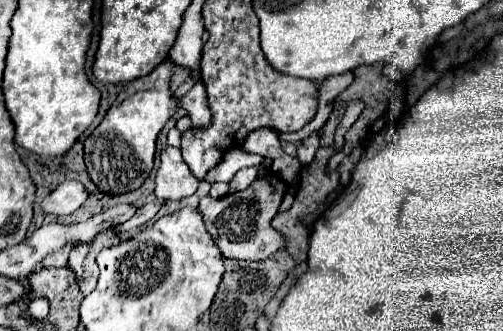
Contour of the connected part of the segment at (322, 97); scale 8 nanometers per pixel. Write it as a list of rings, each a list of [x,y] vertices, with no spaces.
[[[353,72],[325,78],[325,82],[321,82],[321,86],[319,86],[319,108],[317,108],[315,118],[303,130],[299,130],[299,132],[279,134],[279,140],[281,142],[301,142],[303,138],[307,138],[309,134],[313,134],[315,130],[319,130],[327,122],[327,118],[329,118],[329,114],[333,110],[335,96],[341,94],[351,82],[353,82]]]

